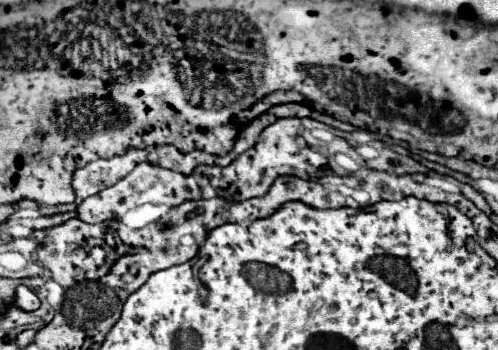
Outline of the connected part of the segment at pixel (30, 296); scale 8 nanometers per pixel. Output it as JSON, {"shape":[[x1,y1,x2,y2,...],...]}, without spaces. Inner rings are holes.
{"shape":[[19,286,17,288,17,306,21,306,23,310,37,310,37,306,41,304,39,298,27,288,27,286]]}

